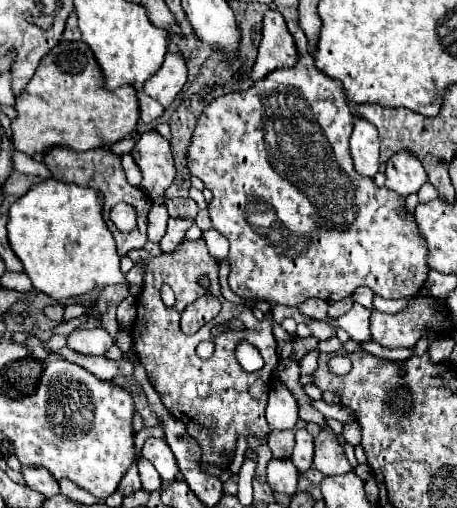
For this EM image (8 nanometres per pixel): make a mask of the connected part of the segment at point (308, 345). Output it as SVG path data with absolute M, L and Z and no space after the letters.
M313 336L304 339L297 339L293 342L293 351L291 358L295 361L300 361L304 355L317 349L319 340Z

